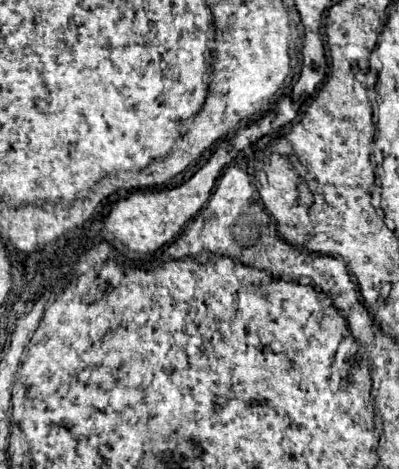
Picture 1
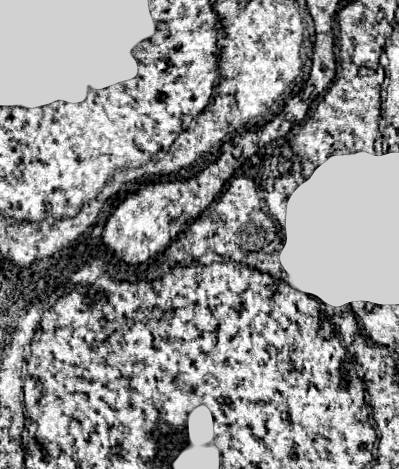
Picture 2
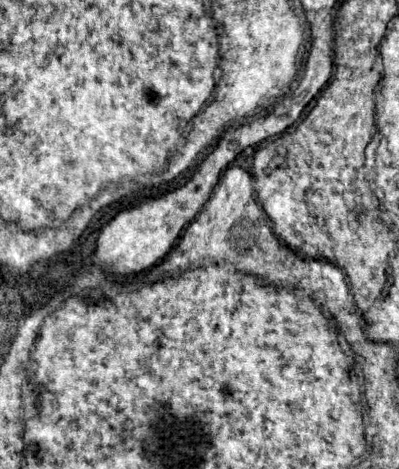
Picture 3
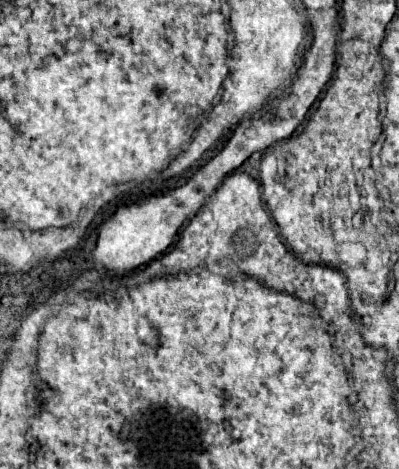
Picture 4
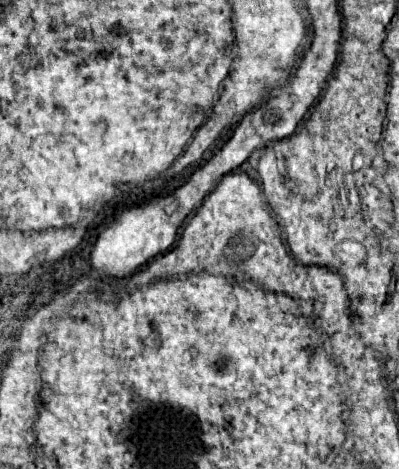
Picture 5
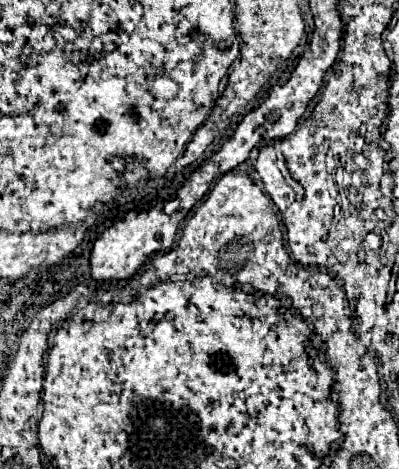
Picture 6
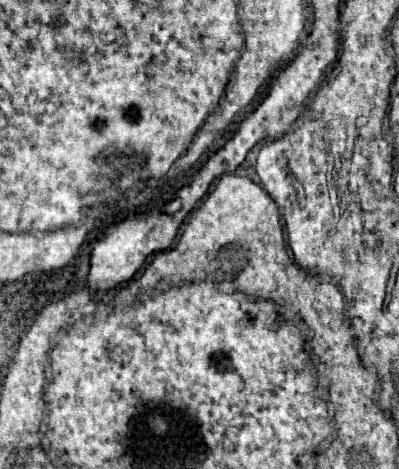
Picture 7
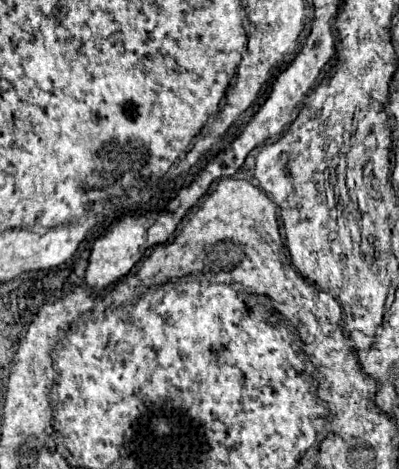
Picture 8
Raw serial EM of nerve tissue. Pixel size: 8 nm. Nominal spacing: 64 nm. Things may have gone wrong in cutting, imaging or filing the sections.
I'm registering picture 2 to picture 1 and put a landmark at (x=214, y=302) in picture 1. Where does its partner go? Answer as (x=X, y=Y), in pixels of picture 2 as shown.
(x=219, y=303)

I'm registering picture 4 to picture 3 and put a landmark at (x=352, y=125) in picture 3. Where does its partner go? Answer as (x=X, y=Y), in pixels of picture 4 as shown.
(x=356, y=125)

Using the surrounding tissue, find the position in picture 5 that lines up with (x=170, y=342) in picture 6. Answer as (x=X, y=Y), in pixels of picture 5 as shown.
(x=170, y=342)

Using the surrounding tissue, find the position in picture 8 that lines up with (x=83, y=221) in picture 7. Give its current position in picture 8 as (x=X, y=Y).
(x=86, y=216)

